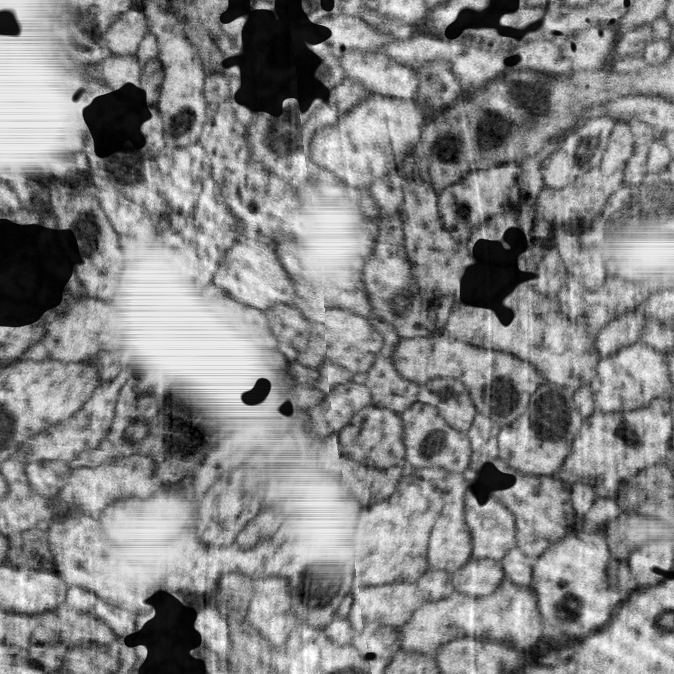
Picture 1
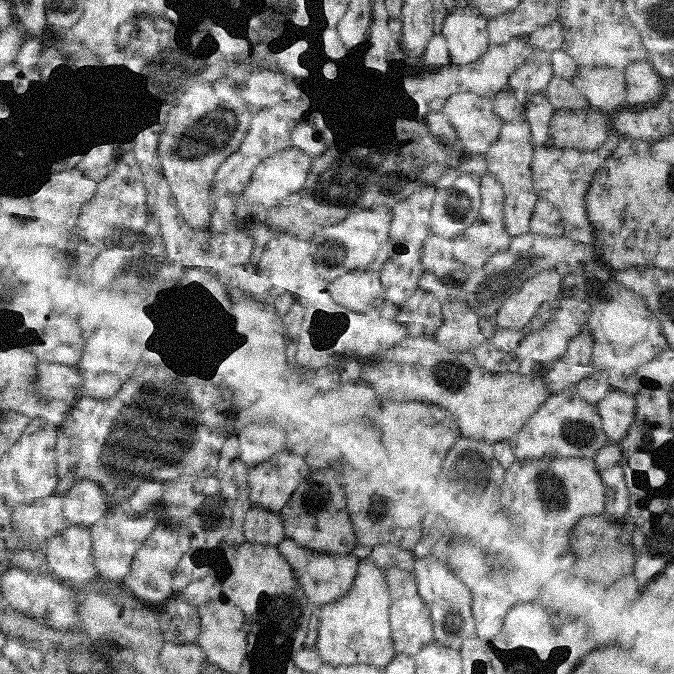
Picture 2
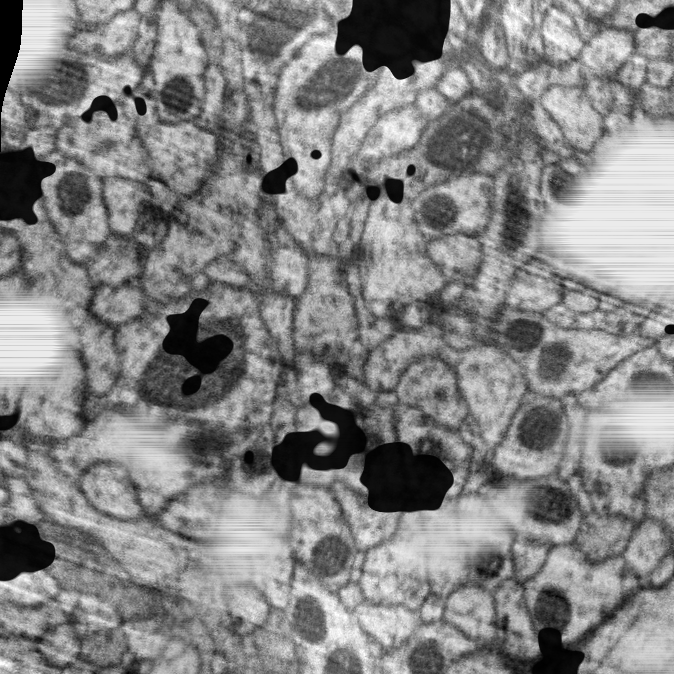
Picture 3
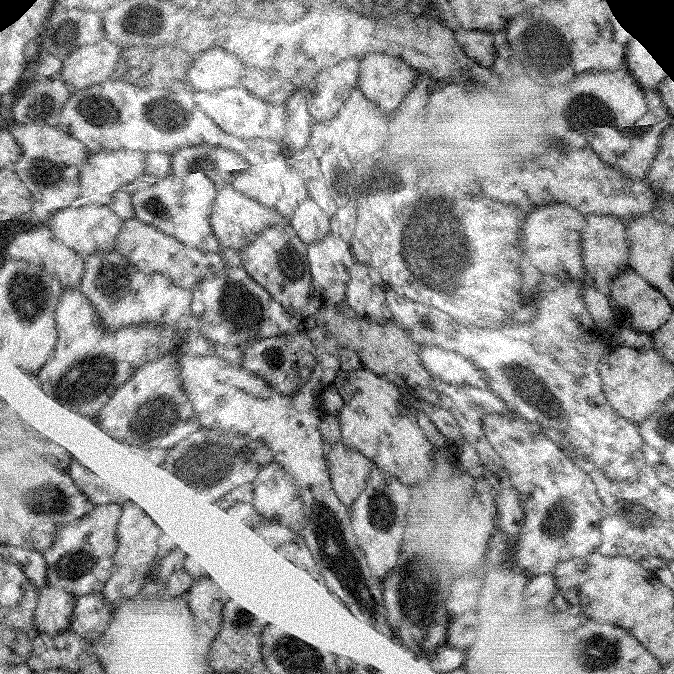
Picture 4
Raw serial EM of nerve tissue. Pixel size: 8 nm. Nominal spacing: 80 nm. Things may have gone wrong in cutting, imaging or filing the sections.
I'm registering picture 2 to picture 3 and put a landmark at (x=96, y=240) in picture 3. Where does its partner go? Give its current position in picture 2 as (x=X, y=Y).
(x=39, y=320)

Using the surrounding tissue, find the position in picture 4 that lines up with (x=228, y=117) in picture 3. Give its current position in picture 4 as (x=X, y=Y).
(x=619, y=441)

